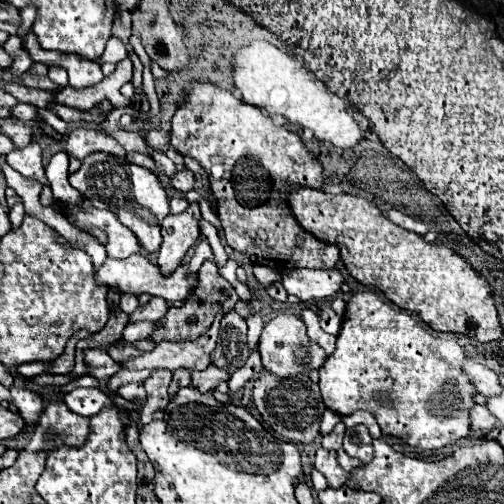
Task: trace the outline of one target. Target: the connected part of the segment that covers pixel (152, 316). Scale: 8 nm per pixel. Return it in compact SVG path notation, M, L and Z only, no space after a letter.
M151 298L147 304L141 304L131 316L129 320L131 322L139 322L139 320L161 320L165 316L165 312L169 310L169 304L167 300L163 298Z

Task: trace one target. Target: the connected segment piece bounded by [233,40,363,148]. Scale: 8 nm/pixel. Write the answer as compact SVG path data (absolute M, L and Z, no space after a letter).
M255 40L249 46L243 46L235 54L235 92L253 106L261 106L269 116L283 116L293 124L301 124L305 130L321 142L329 142L337 148L353 148L361 142L363 132L341 104L341 100L329 92L329 88L305 68L303 60L297 54L283 52L271 42Z

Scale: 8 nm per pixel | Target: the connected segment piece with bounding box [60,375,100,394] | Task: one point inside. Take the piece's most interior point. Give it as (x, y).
(87, 381)

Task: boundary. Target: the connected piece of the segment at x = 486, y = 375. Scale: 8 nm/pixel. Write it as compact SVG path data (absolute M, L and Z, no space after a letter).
M467 360L465 362L465 374L471 378L471 382L477 386L477 392L483 396L497 396L501 394L503 386L499 384L499 376L489 370L483 364L477 364L475 360Z

